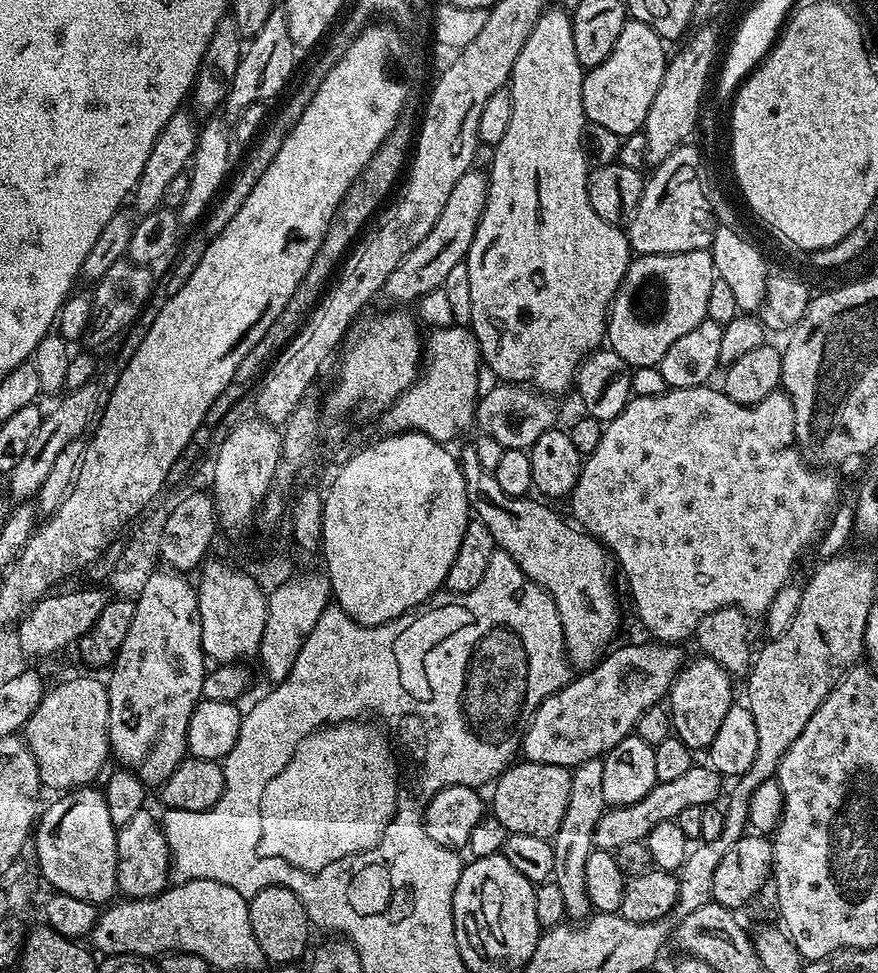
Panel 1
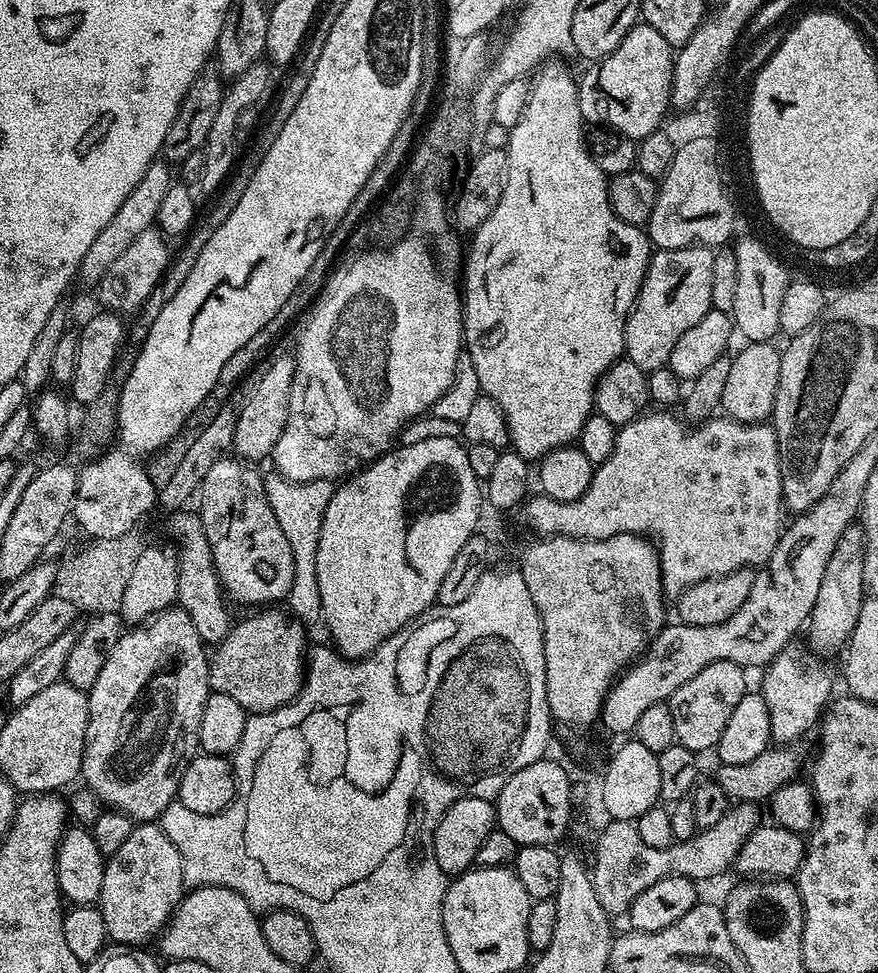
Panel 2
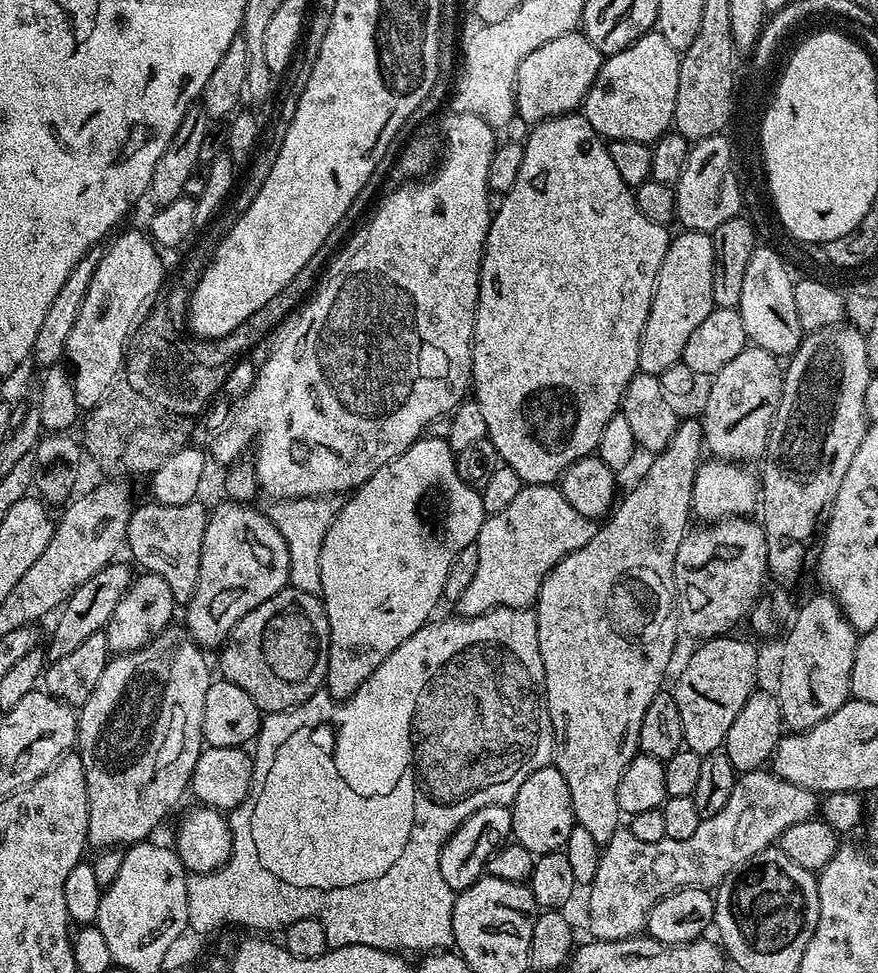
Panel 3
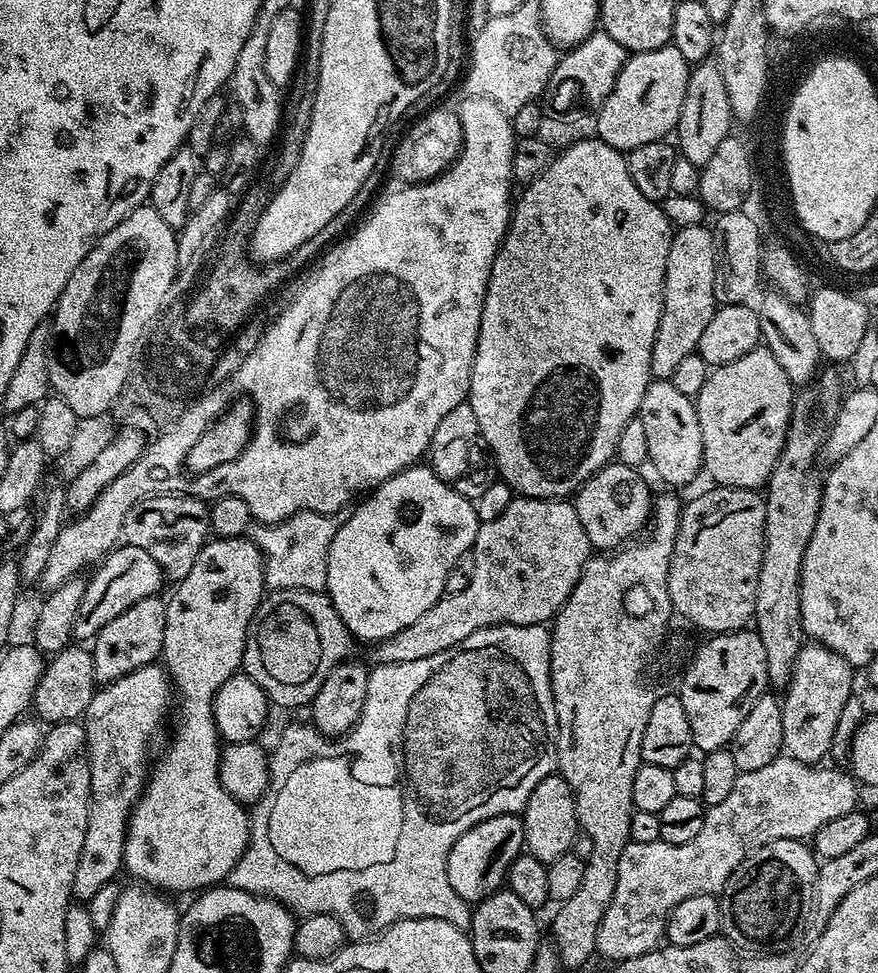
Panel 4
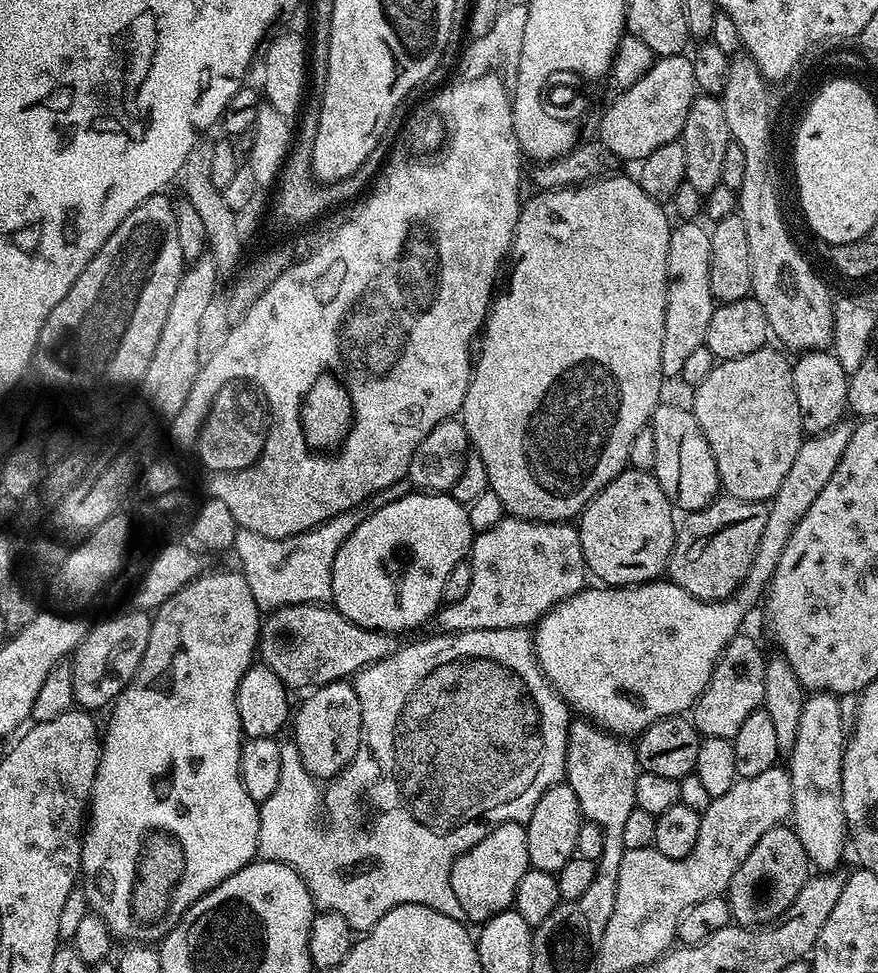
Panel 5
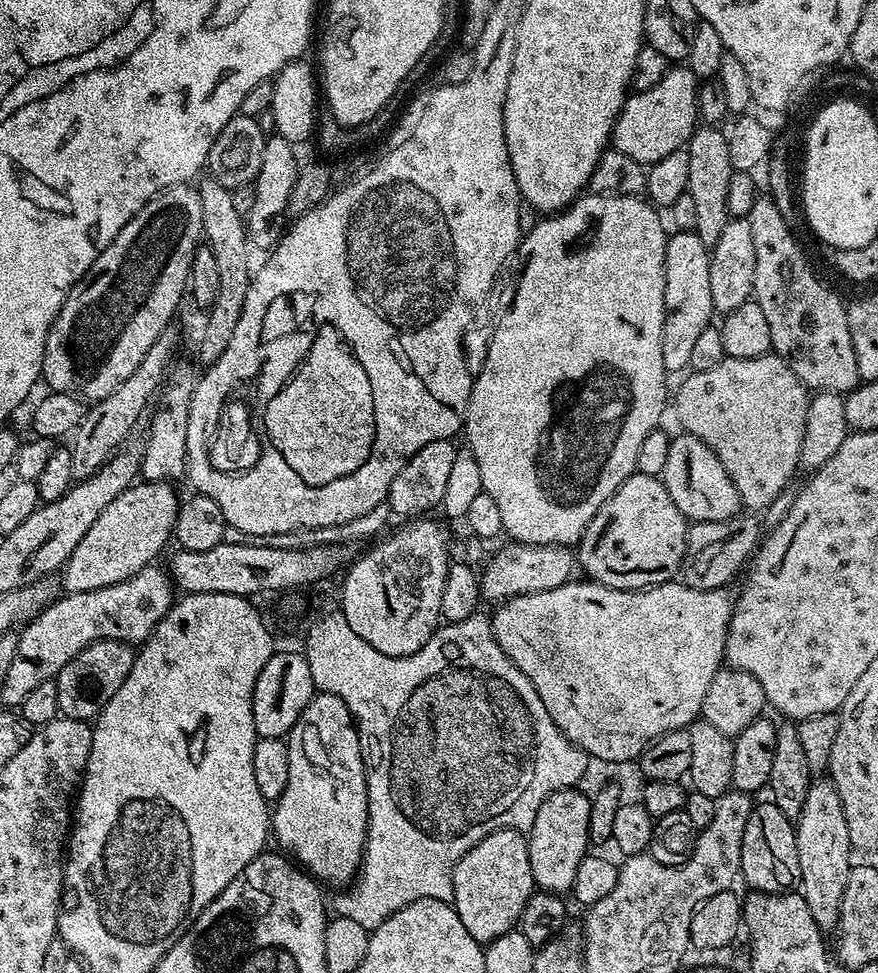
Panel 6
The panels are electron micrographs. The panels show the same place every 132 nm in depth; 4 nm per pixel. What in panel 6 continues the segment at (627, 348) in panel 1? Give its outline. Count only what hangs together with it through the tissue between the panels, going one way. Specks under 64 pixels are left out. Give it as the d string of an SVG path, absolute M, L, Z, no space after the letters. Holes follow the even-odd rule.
M676 230L669 235L664 263L666 294L664 295L664 333L662 362L669 374L683 373L688 368L690 353L696 340L713 323L710 302L710 248L694 230Z

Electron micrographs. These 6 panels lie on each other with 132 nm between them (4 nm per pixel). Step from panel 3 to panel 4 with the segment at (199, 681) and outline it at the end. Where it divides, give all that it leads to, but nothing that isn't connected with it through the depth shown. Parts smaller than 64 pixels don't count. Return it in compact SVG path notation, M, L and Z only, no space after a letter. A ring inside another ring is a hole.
M153 662L97 687L90 706L86 706L82 723L90 762L92 801L88 807L86 842L82 842L78 870L74 870L72 895L77 901L94 898L102 886L113 883L116 875L121 875L128 818L150 772L148 743L168 708L168 699L173 699L173 692L167 671Z

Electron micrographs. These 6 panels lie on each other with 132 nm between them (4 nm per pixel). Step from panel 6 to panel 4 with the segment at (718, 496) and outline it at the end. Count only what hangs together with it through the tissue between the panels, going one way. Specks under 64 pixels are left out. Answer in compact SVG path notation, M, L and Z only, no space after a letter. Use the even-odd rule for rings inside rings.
M653 380L646 394L642 394L638 418L646 429L648 464L668 483L665 485L688 484L696 475L701 475L704 466L702 430L698 426L693 397L681 394L671 380Z

